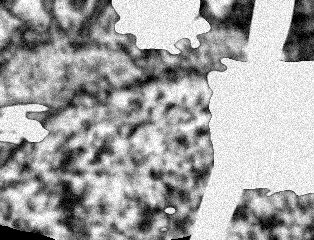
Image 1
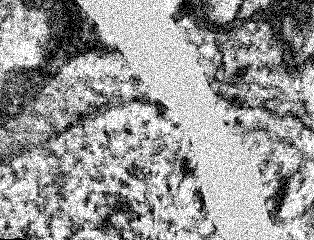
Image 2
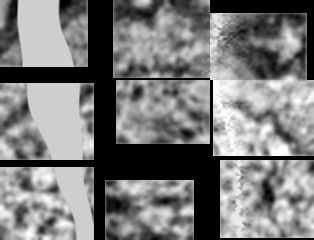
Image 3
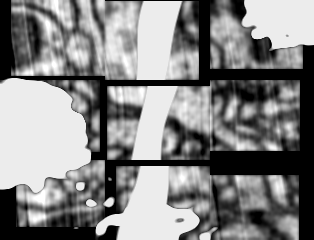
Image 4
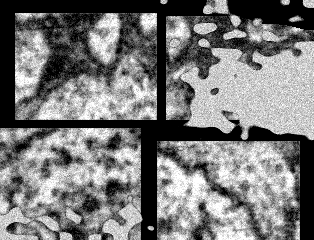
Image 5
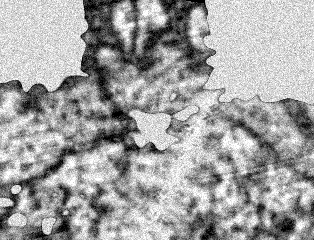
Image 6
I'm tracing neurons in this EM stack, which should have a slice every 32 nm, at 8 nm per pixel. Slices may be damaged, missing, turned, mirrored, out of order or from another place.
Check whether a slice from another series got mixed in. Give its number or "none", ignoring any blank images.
4

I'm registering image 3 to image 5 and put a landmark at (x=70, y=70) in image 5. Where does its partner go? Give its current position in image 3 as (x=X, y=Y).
(x=81, y=3)

